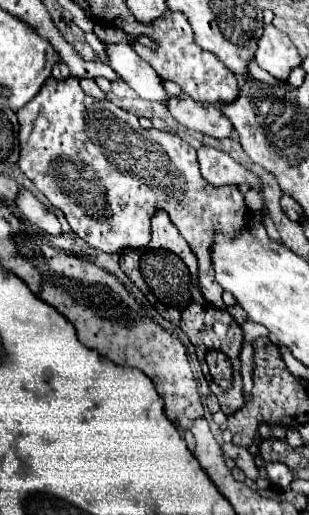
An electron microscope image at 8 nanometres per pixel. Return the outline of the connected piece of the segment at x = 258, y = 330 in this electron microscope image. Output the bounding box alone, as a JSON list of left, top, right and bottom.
[241,320,269,343]

